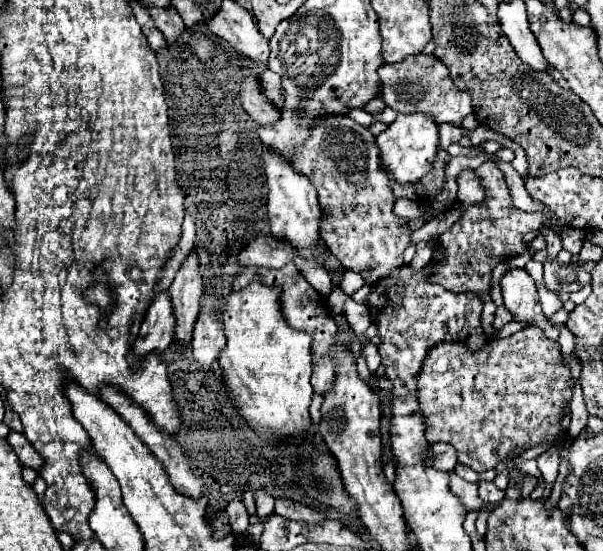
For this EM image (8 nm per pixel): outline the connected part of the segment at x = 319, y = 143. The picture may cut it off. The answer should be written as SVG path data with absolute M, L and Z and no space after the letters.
M327 116L315 124L315 128L311 130L311 138L305 142L305 150L301 150L297 158L305 162L305 176L309 176L309 180L313 182L319 204L325 212L325 222L321 230L323 242L337 256L341 266L345 270L361 274L365 284L373 284L379 278L385 278L393 270L397 270L403 264L403 250L411 242L411 230L407 226L407 218L399 218L393 214L393 204L397 198L393 196L387 174L381 172L379 150L375 146L373 134L367 128L359 126L353 118Z

